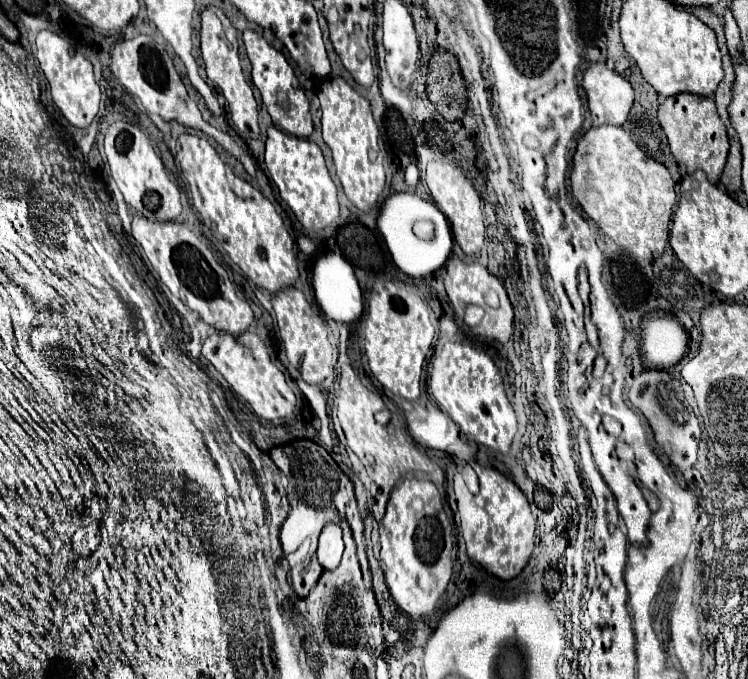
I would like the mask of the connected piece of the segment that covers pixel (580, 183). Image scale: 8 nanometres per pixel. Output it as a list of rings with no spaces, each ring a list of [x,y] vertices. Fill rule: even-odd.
[[[618,126],[590,128],[578,142],[570,176],[572,194],[582,210],[624,250],[654,262],[670,240],[670,218],[676,202],[674,180],[664,164],[646,156]]]

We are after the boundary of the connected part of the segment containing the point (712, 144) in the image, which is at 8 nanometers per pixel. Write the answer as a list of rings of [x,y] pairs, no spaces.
[[[676,94],[672,98],[666,98],[658,108],[658,122],[662,130],[666,132],[672,156],[680,166],[686,166],[686,170],[692,174],[698,168],[706,172],[708,180],[716,184],[720,180],[722,168],[726,164],[728,156],[728,134],[726,128],[716,112],[716,104],[712,98],[696,96],[696,94]]]

